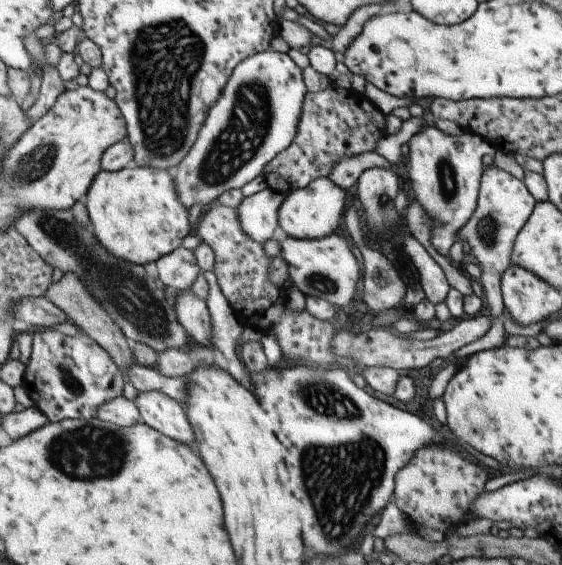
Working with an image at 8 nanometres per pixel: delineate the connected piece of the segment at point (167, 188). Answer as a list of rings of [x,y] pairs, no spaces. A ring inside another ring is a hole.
[[[138,166],[114,172],[102,170],[94,179],[84,200],[89,208],[92,230],[98,241],[106,246],[109,254],[136,265],[144,266],[152,262],[156,264],[160,258],[181,248],[182,240],[186,236],[195,233],[194,226],[190,225],[189,208],[181,201],[171,170]]]

